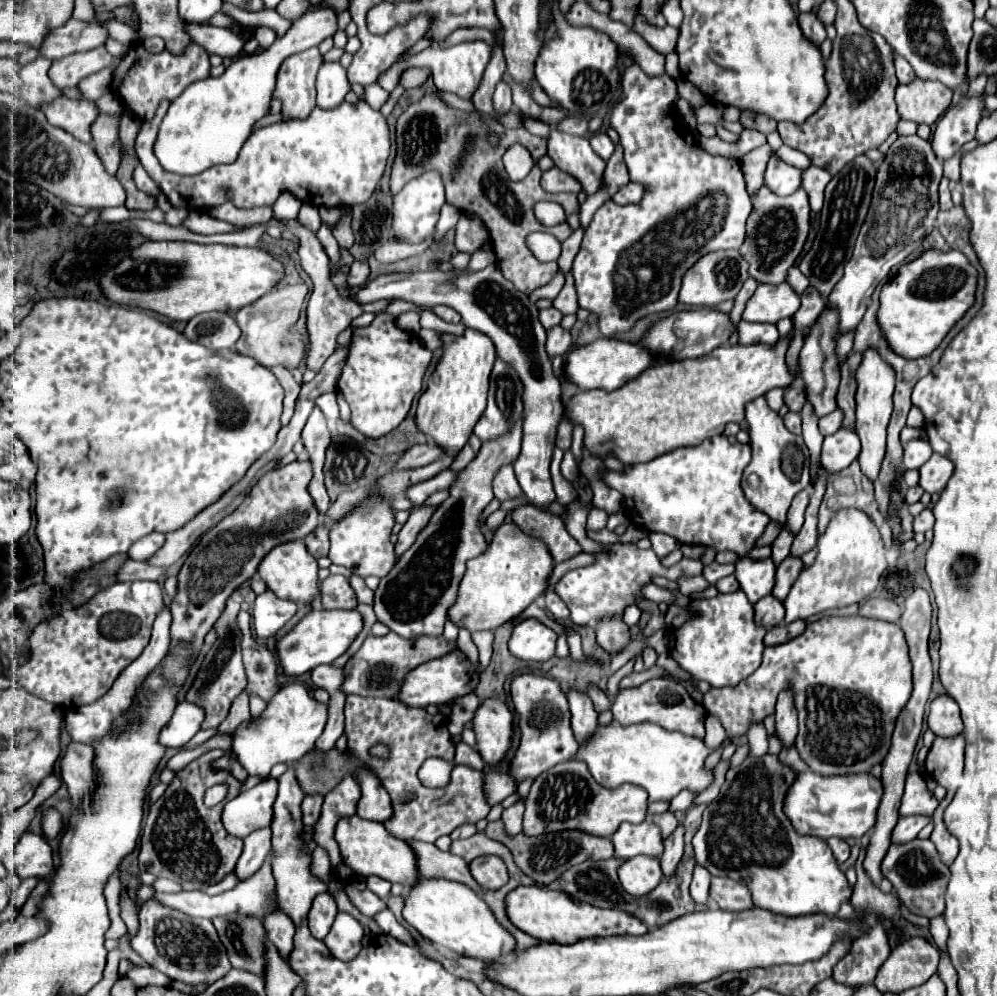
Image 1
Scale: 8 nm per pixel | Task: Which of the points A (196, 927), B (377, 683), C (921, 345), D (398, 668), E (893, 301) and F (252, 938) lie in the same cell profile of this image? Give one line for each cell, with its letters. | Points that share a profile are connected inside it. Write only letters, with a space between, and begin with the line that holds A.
A
B D
C E
F

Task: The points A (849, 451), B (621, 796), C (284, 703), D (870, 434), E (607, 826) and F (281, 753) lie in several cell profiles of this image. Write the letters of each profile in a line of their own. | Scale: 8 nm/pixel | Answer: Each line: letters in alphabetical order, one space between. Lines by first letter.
A
B E
C F
D

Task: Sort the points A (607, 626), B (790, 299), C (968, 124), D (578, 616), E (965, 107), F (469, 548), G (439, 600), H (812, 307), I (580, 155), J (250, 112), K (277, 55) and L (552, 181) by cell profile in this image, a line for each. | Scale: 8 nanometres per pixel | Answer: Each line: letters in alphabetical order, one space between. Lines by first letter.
A
B
C E
D
F G
H
I
J K
L

